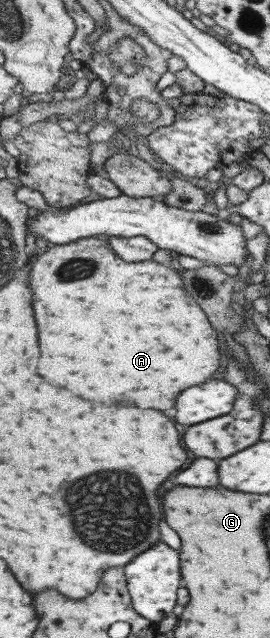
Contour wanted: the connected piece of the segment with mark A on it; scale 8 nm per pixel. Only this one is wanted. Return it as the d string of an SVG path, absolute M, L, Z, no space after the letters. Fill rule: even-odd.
M87 237L67 245L54 245L51 249L41 253L41 259L35 263L33 271L31 271L31 289L33 289L33 297L35 297L35 319L39 321L39 345L43 349L43 357L39 363L39 373L43 373L43 377L55 385L55 387L63 387L73 391L75 395L87 399L87 401L103 401L107 405L113 405L117 401L125 401L131 407L141 407L141 409L171 409L177 403L177 397L195 385L205 383L205 379L211 379L213 373L219 371L221 367L221 347L219 347L219 335L217 331L211 327L205 311L201 309L201 305L189 295L189 291L185 289L185 283L181 279L181 275L172 269L171 266L163 265L158 261L139 261L139 263L129 263L125 261L110 244L109 241L97 239L96 237ZM65 271L73 273L73 279L67 279Z

